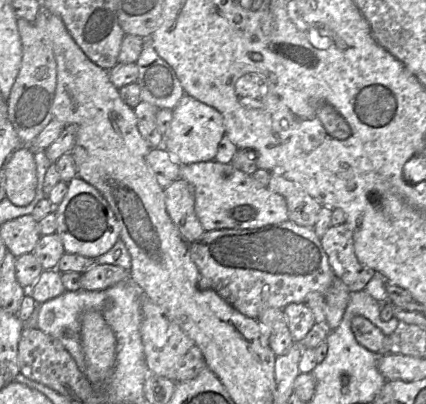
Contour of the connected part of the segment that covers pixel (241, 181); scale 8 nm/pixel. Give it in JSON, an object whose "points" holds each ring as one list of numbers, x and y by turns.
{"points":[[215,160,181,165,180,179,186,180,194,188,195,212,205,231,219,229,253,229,288,220,288,209,285,198,261,185,251,175,233,167,231,163,222,164]]}

